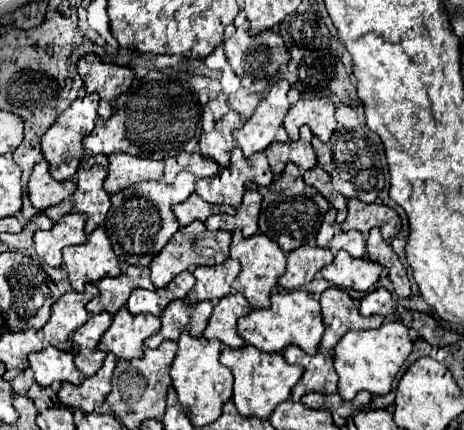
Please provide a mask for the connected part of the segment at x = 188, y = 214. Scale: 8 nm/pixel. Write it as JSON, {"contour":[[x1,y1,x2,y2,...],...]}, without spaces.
{"contour":[[195,192,185,200,185,202,179,202,173,206,173,212,179,220,181,226,187,226,191,224,193,220,201,220,205,222,207,216,211,214,235,214,235,208,231,206,211,206,209,202,203,202]]}

